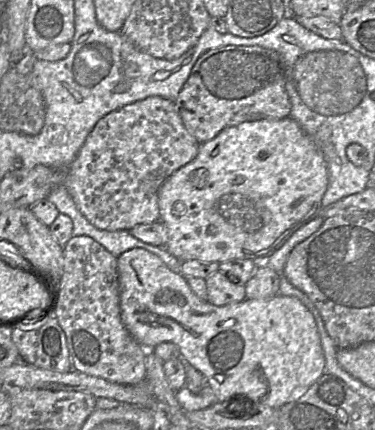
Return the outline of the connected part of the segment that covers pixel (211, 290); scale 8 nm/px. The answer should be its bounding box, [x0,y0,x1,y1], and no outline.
[206,270,246,306]

